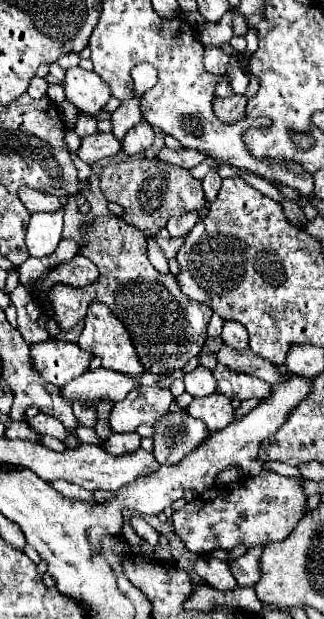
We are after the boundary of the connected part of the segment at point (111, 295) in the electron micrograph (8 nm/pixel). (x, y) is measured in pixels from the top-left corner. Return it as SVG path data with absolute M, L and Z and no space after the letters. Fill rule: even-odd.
M114 214L98 216L92 224L82 226L82 244L78 248L78 256L86 256L98 266L100 276L94 284L88 284L84 288L72 288L72 286L66 286L60 282L60 284L54 284L48 292L32 292L34 300L40 304L40 310L46 316L58 320L58 326L62 332L70 332L86 316L88 304L96 300L96 302L104 302L116 314L116 318L120 322L124 322L124 326L130 332L132 344L136 346L136 352L140 356L140 362L152 374L164 374L164 372L182 368L190 358L194 358L202 352L202 346L208 338L206 326L210 322L212 310L206 304L190 300L186 294L182 294L182 290L172 274L160 274L150 264L150 260L146 256L146 236L142 230L126 224L122 217L114 216Z

